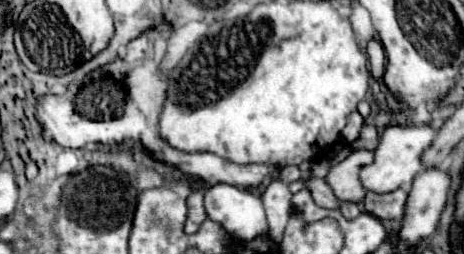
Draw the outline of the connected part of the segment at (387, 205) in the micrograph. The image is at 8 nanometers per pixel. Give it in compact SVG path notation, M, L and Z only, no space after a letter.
M396 189L392 193L384 193L384 195L368 191L364 197L364 209L366 209L366 213L370 213L382 221L402 219L406 197L408 197L408 193L404 189Z

